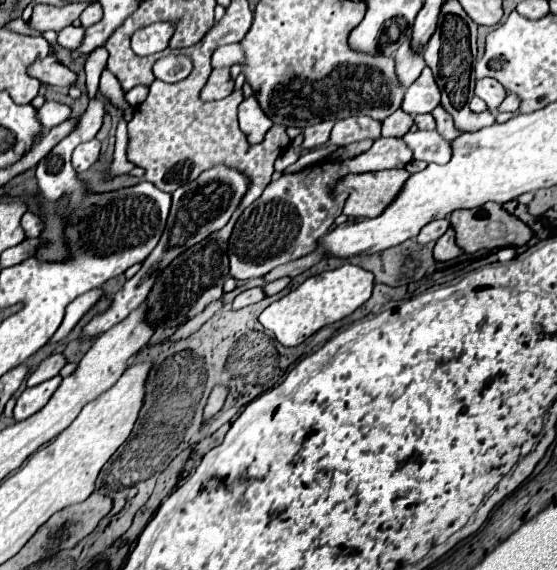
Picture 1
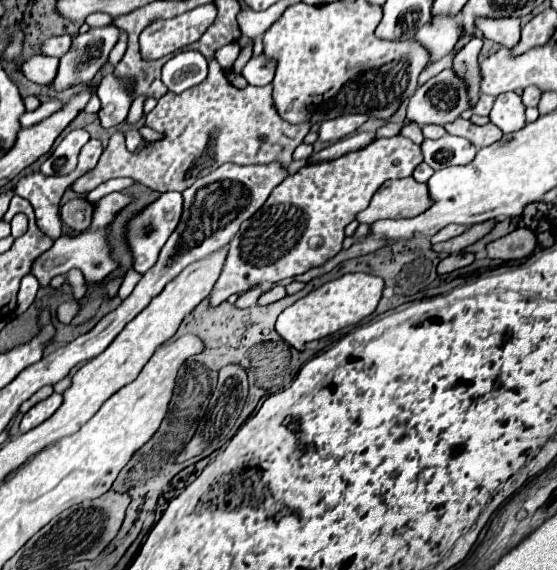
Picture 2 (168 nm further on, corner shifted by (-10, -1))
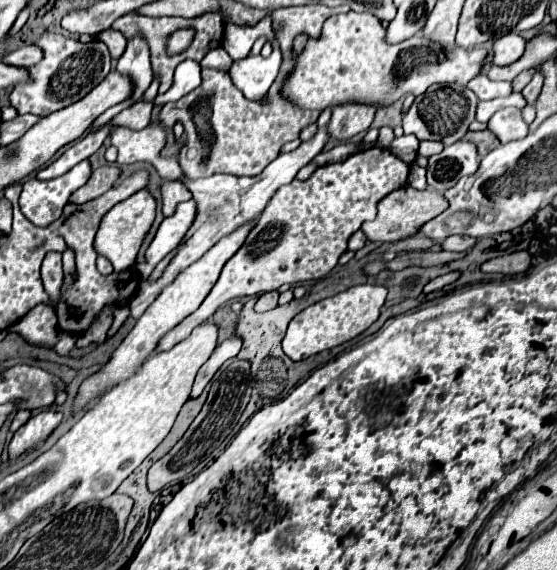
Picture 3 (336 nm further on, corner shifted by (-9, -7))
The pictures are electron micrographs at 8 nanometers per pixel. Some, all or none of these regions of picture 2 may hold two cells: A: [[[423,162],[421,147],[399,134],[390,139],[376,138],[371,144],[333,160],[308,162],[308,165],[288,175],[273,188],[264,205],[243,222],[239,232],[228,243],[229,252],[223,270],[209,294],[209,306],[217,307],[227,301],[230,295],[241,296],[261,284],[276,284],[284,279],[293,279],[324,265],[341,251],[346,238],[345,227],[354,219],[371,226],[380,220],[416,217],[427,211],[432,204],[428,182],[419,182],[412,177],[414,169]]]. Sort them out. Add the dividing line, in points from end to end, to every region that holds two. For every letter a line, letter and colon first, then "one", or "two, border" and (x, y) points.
A: two, border (411, 176), (387, 180), (372, 195), (367, 206), (356, 218)

